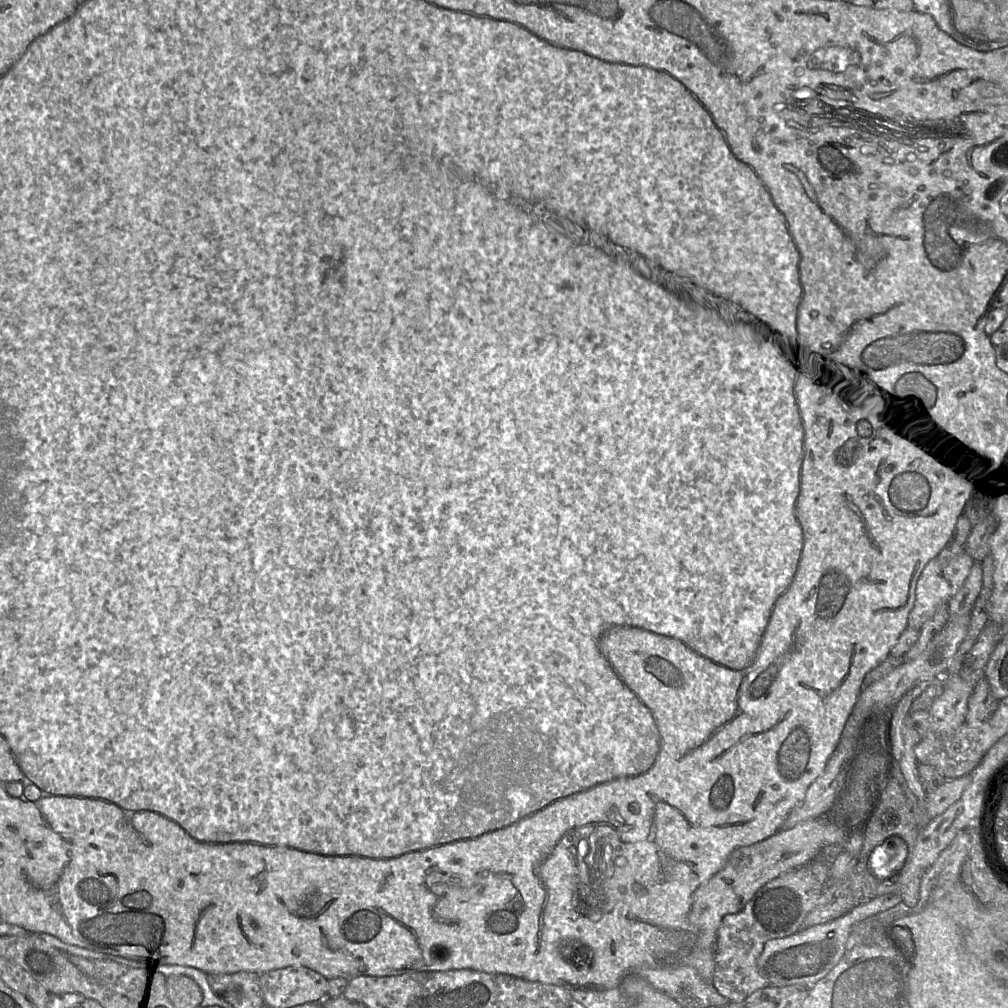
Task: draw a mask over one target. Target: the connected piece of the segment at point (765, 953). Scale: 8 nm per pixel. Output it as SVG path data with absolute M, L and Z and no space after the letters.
M899 891L883 894L832 921L802 929L792 935L769 940L758 958L761 974L769 986L804 985L812 987L841 960L853 927L861 921L895 907L902 901Z

